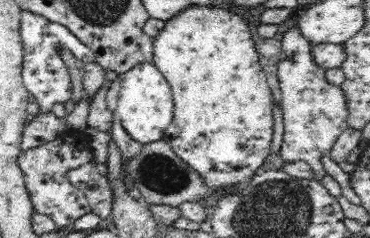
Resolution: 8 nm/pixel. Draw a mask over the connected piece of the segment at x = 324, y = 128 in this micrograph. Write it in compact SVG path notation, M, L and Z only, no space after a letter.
M293 26L280 41L281 55L277 62L277 77L281 90L284 134L278 154L286 163L303 160L313 168L313 180L321 182L325 169L321 157L329 155L336 139L348 128L349 109L341 86L327 82L326 69L313 60L312 44Z

